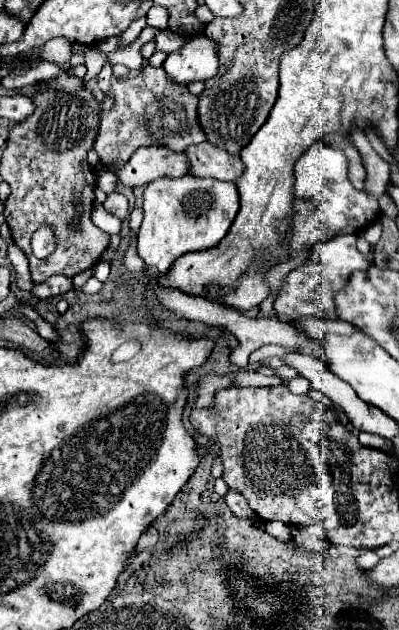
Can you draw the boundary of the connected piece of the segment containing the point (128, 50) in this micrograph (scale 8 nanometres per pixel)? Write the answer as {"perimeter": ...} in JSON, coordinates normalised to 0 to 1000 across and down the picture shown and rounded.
{"perimeter":[[[366,43],[351,59],[326,68],[326,71],[311,71],[281,84],[266,84],[266,100],[276,103],[316,103],[321,110],[356,110],[356,100],[361,100],[361,90],[356,90],[356,75],[371,68],[371,65],[386,65],[386,56],[396,52],[411,52],[421,46],[391,46],[391,43]]]}

